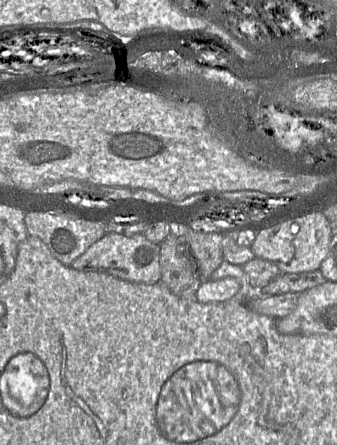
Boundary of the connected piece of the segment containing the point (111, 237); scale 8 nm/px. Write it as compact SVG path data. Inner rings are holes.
M106 233L72 262L72 268L82 272L103 272L121 280L157 284L160 283L160 245L147 240L143 234L124 236Z

